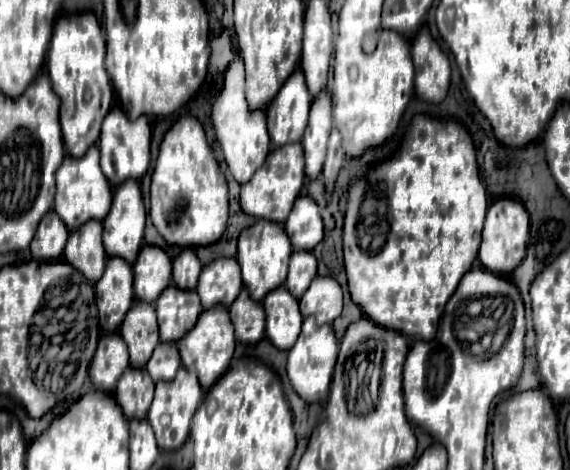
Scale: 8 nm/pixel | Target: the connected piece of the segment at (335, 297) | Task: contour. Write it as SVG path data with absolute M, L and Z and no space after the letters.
M317 275L311 281L309 289L303 293L299 303L301 303L303 317L315 315L319 325L333 323L333 319L341 315L343 287L333 275L329 275L329 277Z

